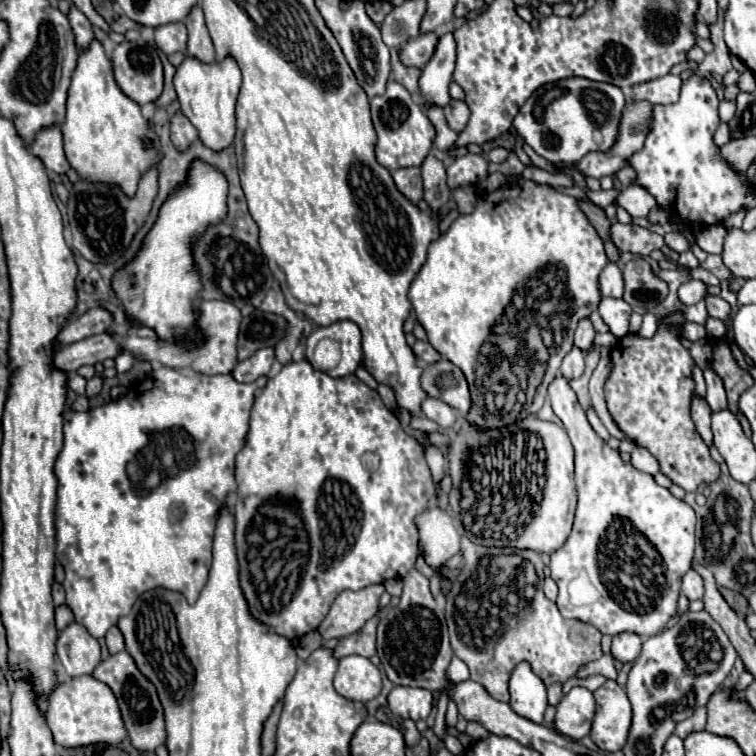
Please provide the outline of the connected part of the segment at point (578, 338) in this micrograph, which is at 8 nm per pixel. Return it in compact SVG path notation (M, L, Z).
M583 319L583 321L579 323L577 331L575 331L575 345L577 345L581 351L585 351L585 349L589 349L589 347L593 345L593 337L595 337L595 329L593 329L591 321L589 321L589 319Z

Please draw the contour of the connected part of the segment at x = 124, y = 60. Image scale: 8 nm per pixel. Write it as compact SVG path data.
M123 41L111 53L113 71L121 91L139 105L155 101L163 91L163 67L153 47Z

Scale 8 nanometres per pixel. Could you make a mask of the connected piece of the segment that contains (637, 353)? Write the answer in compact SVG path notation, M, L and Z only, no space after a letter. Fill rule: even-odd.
M681 313L665 317L651 339L625 335L611 349L613 371L605 381L605 401L611 417L627 439L649 449L661 463L661 471L685 491L699 491L719 475L719 465L709 455L709 447L691 421L691 397L695 383L691 379L693 359L681 345Z

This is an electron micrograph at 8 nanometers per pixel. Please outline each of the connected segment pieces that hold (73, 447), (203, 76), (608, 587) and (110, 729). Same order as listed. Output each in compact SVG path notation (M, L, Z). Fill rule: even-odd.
M157 367L141 385L131 387L125 397L109 401L107 405L89 409L89 411L63 411L63 431L65 445L59 453L55 475L59 481L57 487L57 511L55 511L55 527L57 527L57 561L65 569L65 595L67 605L71 607L75 621L83 625L95 639L105 637L107 629L117 625L119 617L131 611L137 595L141 591L149 591L149 587L169 587L171 591L181 591L189 603L195 603L201 589L207 583L209 567L211 567L211 545L213 531L217 521L217 511L225 503L225 497L235 491L235 455L241 451L245 443L245 435L249 431L249 411L253 407L255 393L263 389L267 383L265 377L253 381L251 385L237 385L233 375L205 375L191 369L171 369Z
M227 55L223 61L203 63L195 57L185 57L175 71L173 83L181 111L197 127L199 139L215 151L231 145L235 139L235 101L241 87L241 71L235 59Z
M555 377L549 385L549 399L575 447L575 483L579 493L573 531L565 545L551 553L551 579L559 585L557 607L563 617L589 623L607 635L623 631L637 633L639 637L659 635L677 613L681 579L693 563L695 511L683 499L673 497L669 489L661 487L653 475L625 463L619 449L611 449L593 431L569 381Z
M91 675L73 677L71 681L61 683L51 693L47 705L47 725L53 733L55 743L63 747L85 747L95 743L119 745L123 739L127 739L127 729L121 717L117 697L105 683L93 679Z

